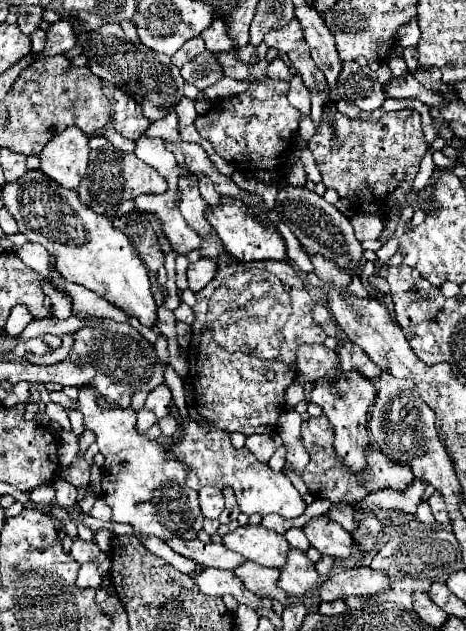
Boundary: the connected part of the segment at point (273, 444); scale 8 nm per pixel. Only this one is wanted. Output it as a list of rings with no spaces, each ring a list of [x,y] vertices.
[[[249,435],[245,447],[257,457],[257,461],[267,463],[271,455],[283,445],[279,435]]]

